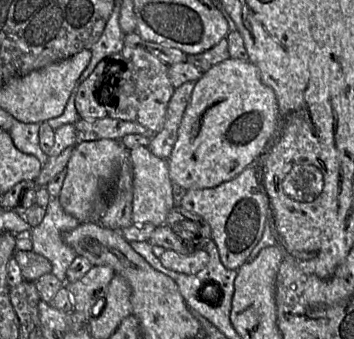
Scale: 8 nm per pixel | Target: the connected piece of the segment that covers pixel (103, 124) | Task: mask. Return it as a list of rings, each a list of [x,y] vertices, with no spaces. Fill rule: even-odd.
[[[113,118],[80,119],[75,124],[77,141],[99,139],[121,140],[128,134],[139,134],[151,138],[154,133],[143,125]]]

